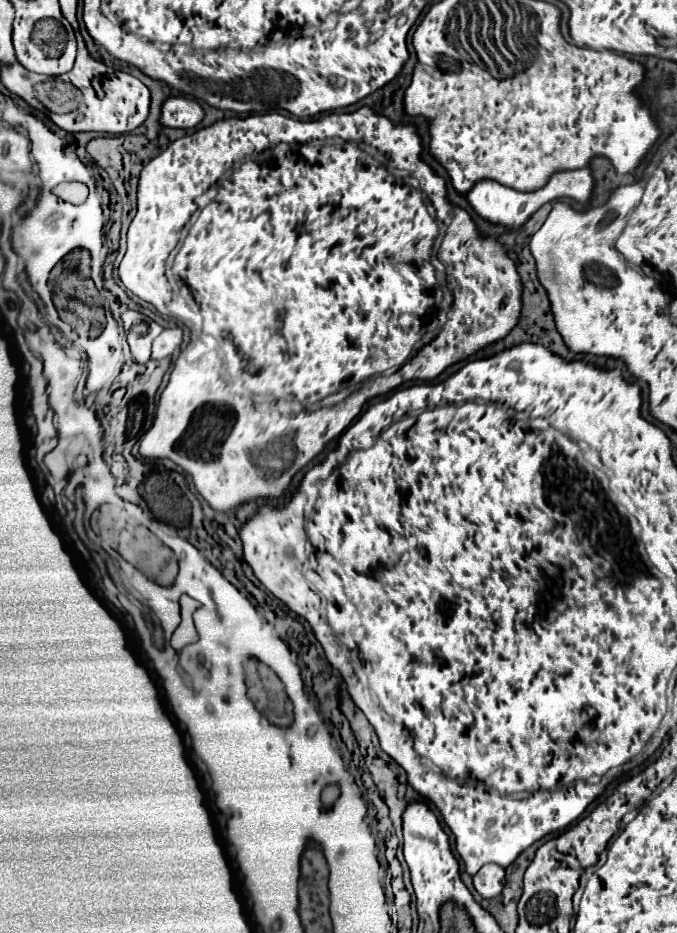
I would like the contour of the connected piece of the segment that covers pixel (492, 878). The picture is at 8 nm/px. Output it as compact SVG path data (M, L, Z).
M486 864L474 874L474 888L482 898L494 898L504 888L504 868L498 864Z

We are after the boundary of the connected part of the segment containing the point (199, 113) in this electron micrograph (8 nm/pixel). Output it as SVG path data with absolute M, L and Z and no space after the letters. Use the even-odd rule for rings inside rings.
M172 96L162 102L160 112L160 124L164 128L194 128L202 122L204 110L196 100L184 98L184 96Z

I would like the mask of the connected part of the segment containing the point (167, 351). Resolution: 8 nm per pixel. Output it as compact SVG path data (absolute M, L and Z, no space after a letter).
M168 328L164 330L152 344L152 360L160 360L170 356L182 342L182 330L180 328Z

